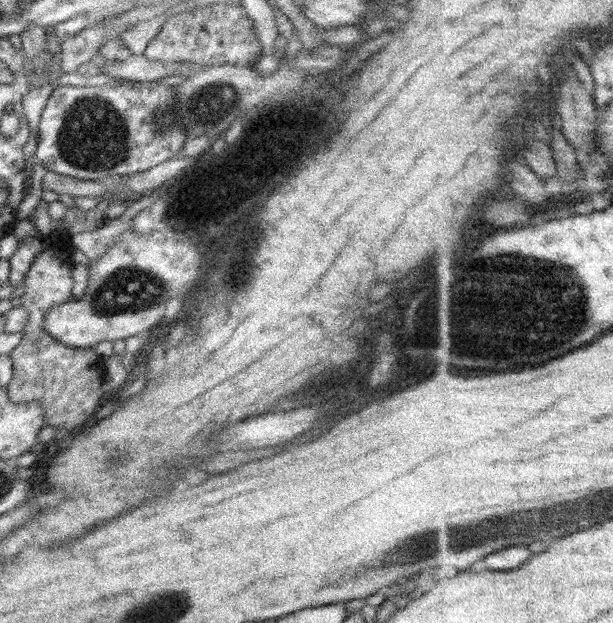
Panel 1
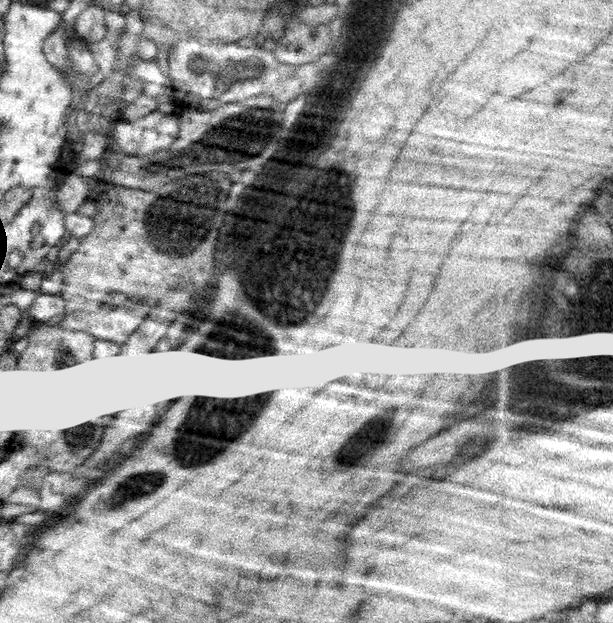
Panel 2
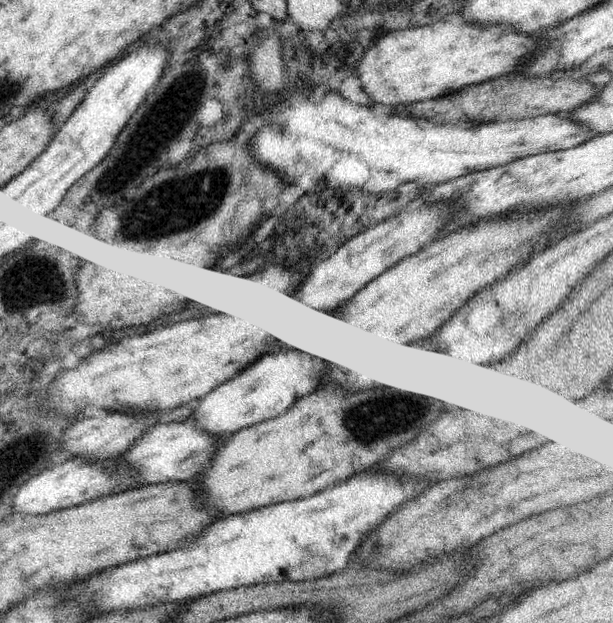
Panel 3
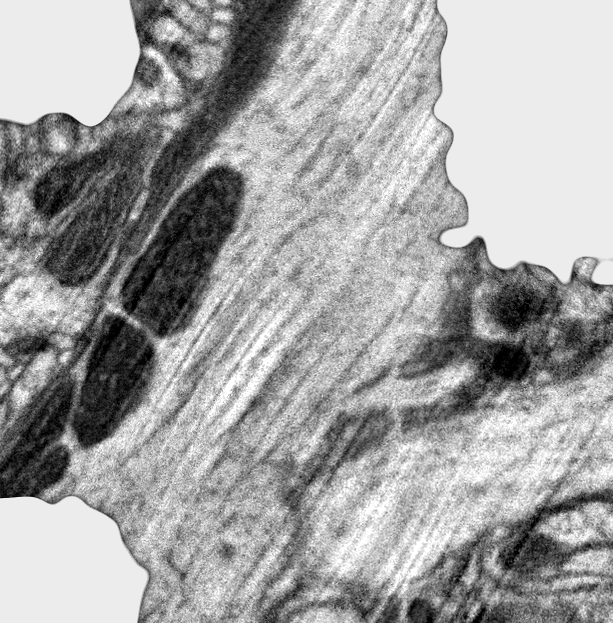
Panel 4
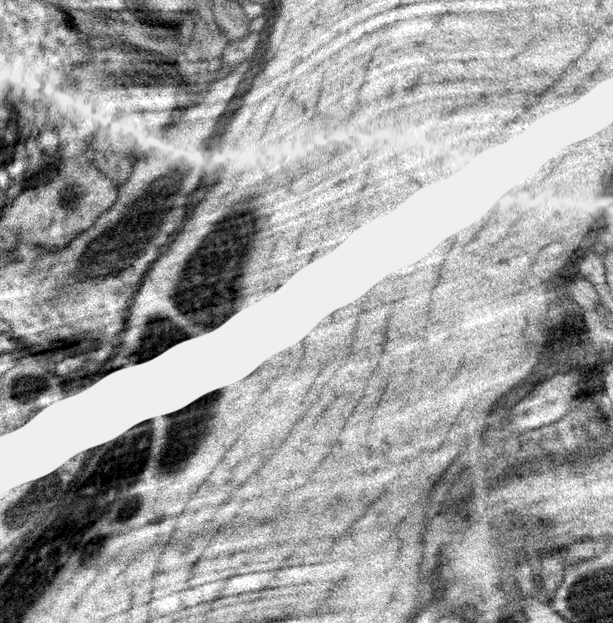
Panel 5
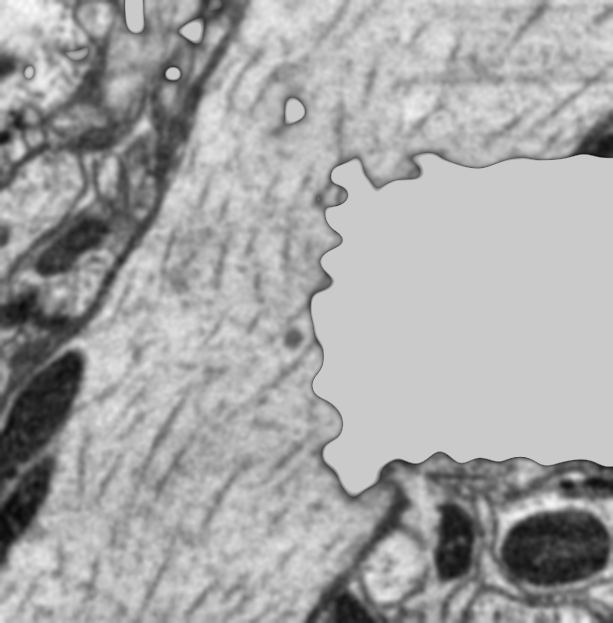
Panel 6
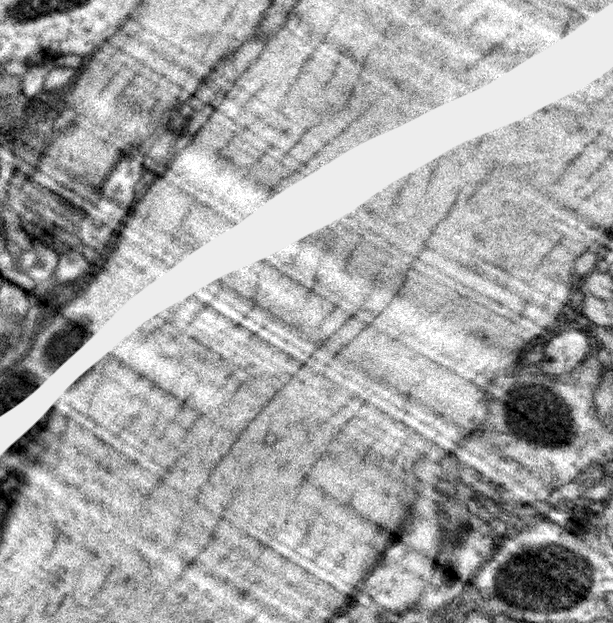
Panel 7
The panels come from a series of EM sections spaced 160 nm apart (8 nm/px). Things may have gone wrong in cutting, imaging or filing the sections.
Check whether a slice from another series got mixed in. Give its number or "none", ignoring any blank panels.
3

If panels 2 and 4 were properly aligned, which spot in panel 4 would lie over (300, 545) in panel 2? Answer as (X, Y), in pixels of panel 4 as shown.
(187, 514)

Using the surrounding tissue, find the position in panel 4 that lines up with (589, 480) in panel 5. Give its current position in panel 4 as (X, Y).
(512, 441)

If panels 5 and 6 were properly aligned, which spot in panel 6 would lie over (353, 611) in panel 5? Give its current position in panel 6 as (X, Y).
(272, 546)

